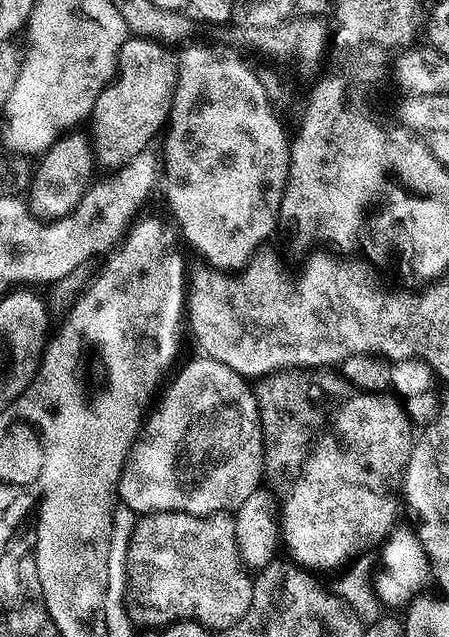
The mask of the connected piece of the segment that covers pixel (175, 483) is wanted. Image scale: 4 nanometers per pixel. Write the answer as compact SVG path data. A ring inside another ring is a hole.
M199 356L188 363L168 386L164 399L156 411L153 409L147 415L146 421L124 462L124 470L120 473L118 487L119 501L130 507L137 516L146 514L161 514L162 512L186 512L187 514L223 514L235 512L242 504L242 500L250 497L254 491L261 489L264 476L264 429L260 426L260 409L256 403L256 395L249 379L243 378L234 368L226 368L226 364L218 364L218 360L207 356Z

